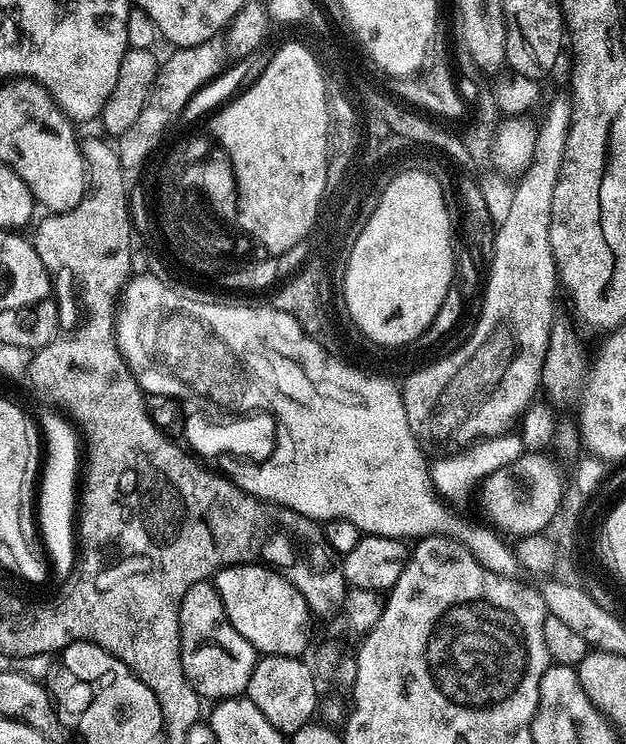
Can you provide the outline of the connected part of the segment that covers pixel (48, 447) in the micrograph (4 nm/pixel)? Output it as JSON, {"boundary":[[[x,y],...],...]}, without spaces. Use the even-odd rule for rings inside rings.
{"boundary":[[[48,410],[41,418],[44,427],[44,464],[38,488],[38,526],[48,552],[48,562],[53,568],[53,576],[58,582],[67,580],[76,563],[76,509],[78,506],[78,481],[80,461],[78,462],[78,432],[59,411]]]}

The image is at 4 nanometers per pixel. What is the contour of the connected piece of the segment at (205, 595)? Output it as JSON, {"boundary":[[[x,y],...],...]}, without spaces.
{"boundary":[[[208,580],[190,586],[190,590],[186,590],[186,598],[182,598],[180,603],[180,657],[188,685],[202,698],[208,699],[209,696],[212,702],[225,700],[228,697],[239,697],[250,682],[250,674],[258,659],[256,648],[250,642],[246,642],[246,638],[242,638],[242,634],[238,634],[238,630],[234,630],[234,626],[222,606],[220,591],[216,588],[215,583]]]}

